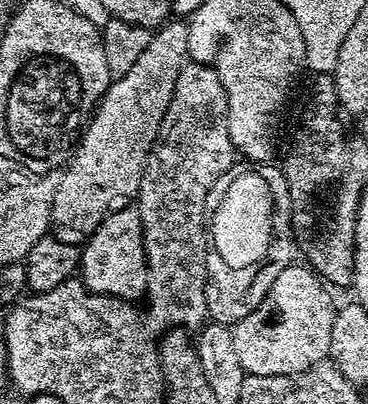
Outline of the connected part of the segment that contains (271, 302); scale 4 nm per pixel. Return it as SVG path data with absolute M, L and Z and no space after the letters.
M294 262L271 282L271 290L267 290L267 298L247 314L239 323L232 325L235 338L235 350L239 353L239 362L250 376L290 376L316 368L328 357L331 346L331 326L335 303L329 297L330 289L326 287L320 276L304 263Z

